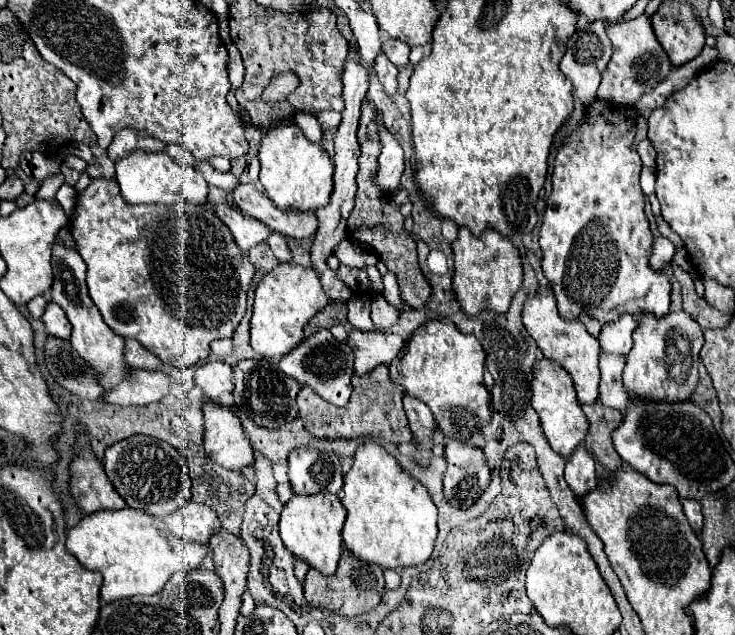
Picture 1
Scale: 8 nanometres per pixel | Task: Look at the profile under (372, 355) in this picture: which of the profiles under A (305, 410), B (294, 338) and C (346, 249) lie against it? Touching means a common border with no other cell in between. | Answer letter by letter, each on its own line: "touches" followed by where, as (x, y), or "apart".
A: touches (370, 371)
B: apart
C: apart

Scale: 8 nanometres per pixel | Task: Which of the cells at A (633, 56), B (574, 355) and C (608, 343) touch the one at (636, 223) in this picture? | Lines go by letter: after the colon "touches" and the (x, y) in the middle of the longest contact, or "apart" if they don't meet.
A: touches (611, 103)
B: touches (558, 310)
C: touches (620, 318)

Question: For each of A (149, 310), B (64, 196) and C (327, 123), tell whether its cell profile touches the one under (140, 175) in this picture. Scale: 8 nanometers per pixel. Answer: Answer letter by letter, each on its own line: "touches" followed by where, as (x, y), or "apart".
A: touches (152, 203)
B: apart
C: apart

